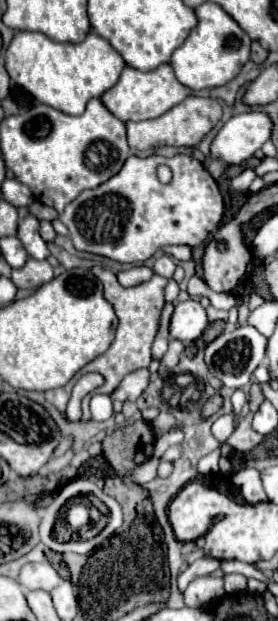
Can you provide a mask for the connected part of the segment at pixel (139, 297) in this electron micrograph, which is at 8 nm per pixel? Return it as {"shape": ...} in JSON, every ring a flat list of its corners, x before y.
{"shape":[[94,266,94,268,90,268,90,272,104,284,104,298,112,304,112,308,114,308,114,312,118,316,118,328,116,328,114,342,110,344,110,348,104,354,100,354,96,360,92,360,90,364,86,364,66,386,44,392,44,398,52,406,56,406,62,414,66,412,66,404,68,404,72,386,74,386,74,382,82,374,86,374,86,372,98,372,98,374,102,374,104,376,104,384,100,388,96,388,94,394,112,394,128,372,134,372,134,370,140,370,140,368,148,368,148,364,152,362,152,358,150,358,150,346,152,346,152,340,154,340,156,330,158,330,160,310,164,306,164,288,168,284,168,278,162,278,162,276,154,274,148,282,142,282,142,284,132,286,132,288,124,288,124,286,118,284,116,274,110,272,110,270,106,270,106,268,102,268,102,266]]}

